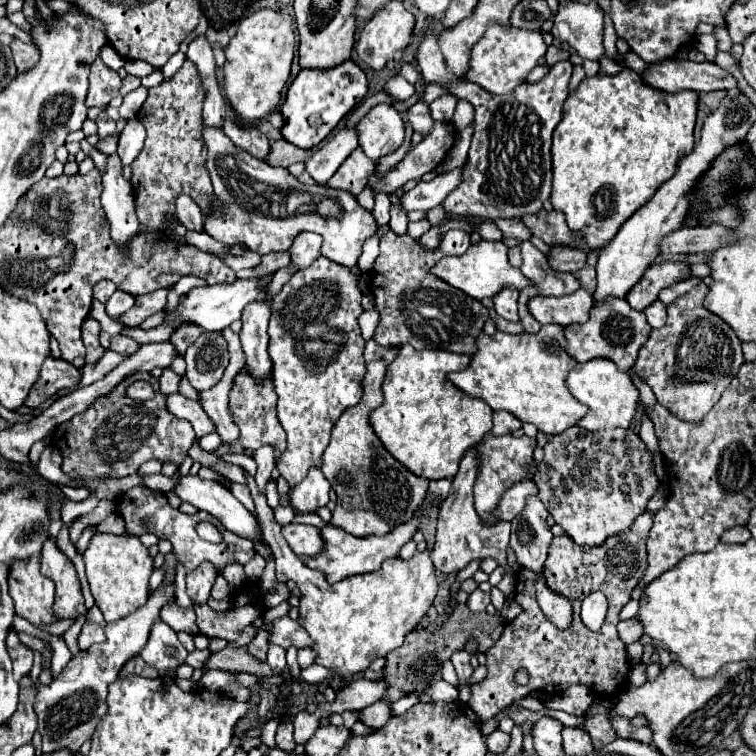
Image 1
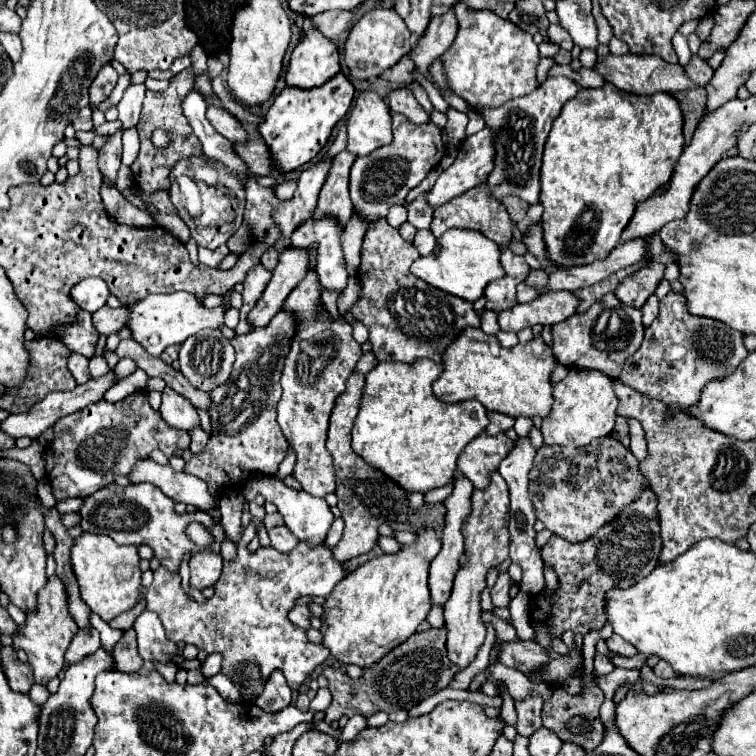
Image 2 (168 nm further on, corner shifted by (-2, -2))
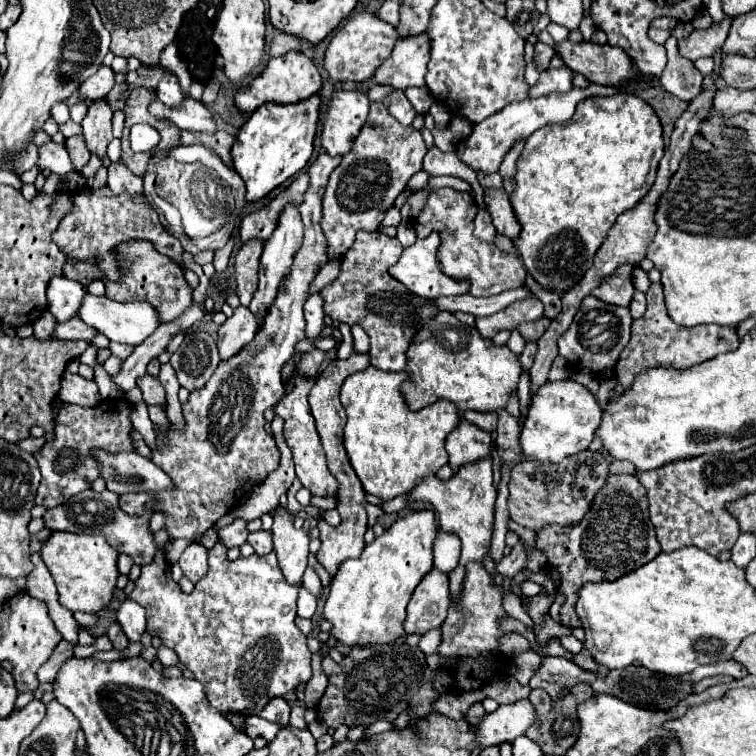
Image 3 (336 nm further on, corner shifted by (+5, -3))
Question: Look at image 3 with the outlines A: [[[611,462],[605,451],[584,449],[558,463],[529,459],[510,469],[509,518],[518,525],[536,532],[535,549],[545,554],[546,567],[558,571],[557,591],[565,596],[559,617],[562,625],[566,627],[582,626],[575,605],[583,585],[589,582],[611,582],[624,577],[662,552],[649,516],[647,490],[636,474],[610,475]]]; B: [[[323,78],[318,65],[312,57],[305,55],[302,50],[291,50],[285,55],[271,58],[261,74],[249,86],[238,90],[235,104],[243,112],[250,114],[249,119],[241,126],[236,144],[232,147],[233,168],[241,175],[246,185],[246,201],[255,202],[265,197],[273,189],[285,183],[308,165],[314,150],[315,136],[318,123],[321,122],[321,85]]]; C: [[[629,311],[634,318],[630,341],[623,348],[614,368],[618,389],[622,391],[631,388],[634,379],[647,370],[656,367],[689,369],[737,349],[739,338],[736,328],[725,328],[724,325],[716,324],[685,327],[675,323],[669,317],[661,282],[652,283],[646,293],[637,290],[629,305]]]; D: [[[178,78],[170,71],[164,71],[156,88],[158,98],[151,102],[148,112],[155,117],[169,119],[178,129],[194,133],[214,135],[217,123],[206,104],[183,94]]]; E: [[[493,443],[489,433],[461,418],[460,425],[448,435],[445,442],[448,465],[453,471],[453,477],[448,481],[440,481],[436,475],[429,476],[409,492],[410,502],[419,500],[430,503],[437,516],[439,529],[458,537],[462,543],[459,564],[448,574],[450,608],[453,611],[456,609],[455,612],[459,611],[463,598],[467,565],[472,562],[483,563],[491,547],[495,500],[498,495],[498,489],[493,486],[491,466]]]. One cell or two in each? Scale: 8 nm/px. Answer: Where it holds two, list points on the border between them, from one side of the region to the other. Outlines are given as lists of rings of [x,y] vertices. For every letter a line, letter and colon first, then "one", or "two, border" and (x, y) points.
A: two, border (610, 475), (596, 493), (591, 507), (579, 522), (567, 527), (550, 524), (536, 532)
B: two, border (318, 92), (302, 100), (289, 103), (267, 101), (249, 113)
C: two, border (645, 293), (646, 308), (640, 317), (634, 320)
D: two, border (186, 96), (183, 102), (175, 107), (163, 104), (158, 98)
E: two, border (490, 458), (485, 457), (472, 463), (463, 464), (453, 474)

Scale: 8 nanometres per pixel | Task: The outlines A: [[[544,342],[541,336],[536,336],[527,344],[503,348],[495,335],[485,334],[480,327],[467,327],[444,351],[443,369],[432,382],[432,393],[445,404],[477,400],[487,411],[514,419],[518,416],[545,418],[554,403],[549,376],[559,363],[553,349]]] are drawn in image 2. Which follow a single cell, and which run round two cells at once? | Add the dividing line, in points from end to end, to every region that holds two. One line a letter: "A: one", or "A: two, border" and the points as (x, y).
A: one

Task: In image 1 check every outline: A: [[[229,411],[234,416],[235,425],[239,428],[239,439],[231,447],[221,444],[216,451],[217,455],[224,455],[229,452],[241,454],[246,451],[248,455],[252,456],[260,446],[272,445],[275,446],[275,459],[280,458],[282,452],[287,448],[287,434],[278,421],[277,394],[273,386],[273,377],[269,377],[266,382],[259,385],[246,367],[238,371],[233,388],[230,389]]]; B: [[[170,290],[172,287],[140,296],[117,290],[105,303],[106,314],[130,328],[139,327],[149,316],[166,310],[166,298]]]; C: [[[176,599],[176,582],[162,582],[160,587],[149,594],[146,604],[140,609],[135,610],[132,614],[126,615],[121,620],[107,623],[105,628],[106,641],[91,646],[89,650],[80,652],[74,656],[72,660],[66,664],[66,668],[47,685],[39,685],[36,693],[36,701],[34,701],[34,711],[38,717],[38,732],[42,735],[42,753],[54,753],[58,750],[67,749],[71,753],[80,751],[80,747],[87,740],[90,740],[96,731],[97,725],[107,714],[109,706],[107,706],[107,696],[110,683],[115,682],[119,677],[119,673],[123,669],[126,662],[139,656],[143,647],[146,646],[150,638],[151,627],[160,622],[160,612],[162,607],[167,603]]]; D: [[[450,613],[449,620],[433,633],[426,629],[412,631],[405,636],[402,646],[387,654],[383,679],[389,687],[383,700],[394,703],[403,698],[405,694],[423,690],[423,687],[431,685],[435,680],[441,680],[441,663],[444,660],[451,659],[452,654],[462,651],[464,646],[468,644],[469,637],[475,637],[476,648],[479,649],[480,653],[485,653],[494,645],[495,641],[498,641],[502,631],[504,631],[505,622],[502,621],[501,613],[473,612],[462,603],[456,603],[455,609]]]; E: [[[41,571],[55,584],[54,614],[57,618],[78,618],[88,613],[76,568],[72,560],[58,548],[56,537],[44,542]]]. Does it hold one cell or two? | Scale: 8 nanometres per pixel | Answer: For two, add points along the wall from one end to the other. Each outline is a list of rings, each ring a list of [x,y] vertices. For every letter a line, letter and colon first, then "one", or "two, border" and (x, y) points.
A: one
B: two, border (136, 296), (132, 307), (119, 320)
C: one
D: one
E: one

